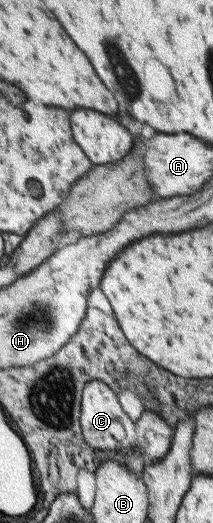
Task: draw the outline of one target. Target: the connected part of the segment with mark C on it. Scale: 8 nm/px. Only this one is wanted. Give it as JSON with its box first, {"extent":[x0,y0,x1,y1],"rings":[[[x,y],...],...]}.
{"extent":[78,380,174,463],"rings":[[[92,380],[82,389],[81,414],[78,421],[81,425],[81,436],[91,448],[108,450],[111,453],[114,450],[126,451],[135,448],[141,451],[141,460],[149,463],[165,456],[164,453],[171,447],[174,429],[166,425],[158,414],[145,411],[133,424],[122,412],[116,392],[110,390],[108,385],[102,381]]]}

